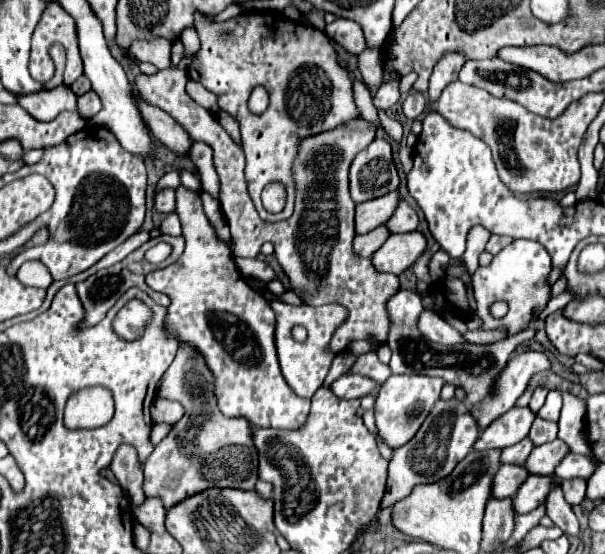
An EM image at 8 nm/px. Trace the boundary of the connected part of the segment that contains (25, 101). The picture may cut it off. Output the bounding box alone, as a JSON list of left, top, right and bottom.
[17,85,77,121]

